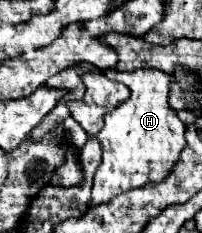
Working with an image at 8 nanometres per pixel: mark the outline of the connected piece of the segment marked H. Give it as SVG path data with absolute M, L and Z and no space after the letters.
M108 68L104 74L110 80L126 84L132 94L122 106L118 106L114 118L110 118L110 112L104 116L104 128L96 134L102 146L102 164L94 174L92 200L88 202L88 210L112 200L112 196L122 192L134 190L148 182L164 180L164 176L168 176L172 170L172 164L180 158L182 148L186 146L186 126L180 122L168 102L170 74L156 68L140 68L134 72Z

